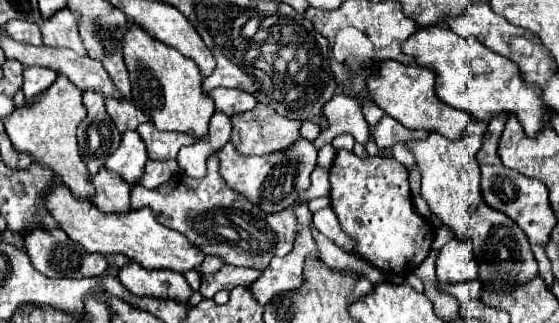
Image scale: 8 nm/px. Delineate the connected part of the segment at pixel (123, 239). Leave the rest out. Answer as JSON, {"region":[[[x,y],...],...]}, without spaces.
{"region":[[[65,186],[53,188],[45,196],[45,206],[59,222],[61,230],[73,242],[81,244],[87,254],[123,254],[147,270],[173,270],[179,274],[197,270],[205,260],[205,254],[183,234],[161,226],[149,208],[137,212],[131,210],[129,214],[101,214],[101,210],[97,210],[89,200],[73,198]]]}

